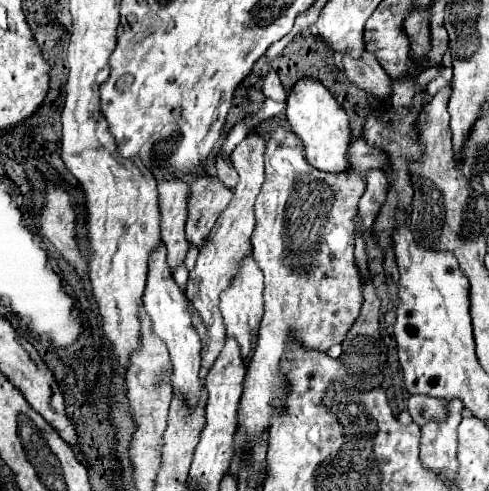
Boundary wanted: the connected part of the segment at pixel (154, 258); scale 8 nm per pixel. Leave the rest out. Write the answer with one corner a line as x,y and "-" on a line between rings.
159,243
159,249
151,255
149,261
149,277
147,277
147,289
143,293
143,307
151,317
153,331
155,335
167,345
171,363
173,363
173,373
171,373
171,385
173,391
185,397
189,403
195,403
199,399
201,391
201,381
199,381
199,353
201,353
201,339
197,335
197,329
191,321
191,313
187,309
187,297
183,289
175,283
173,273
165,261
167,251
163,249
163,243

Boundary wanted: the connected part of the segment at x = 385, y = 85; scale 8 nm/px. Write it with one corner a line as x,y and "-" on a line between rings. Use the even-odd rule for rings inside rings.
365,51
361,59
351,59
349,55
343,57
343,71
347,79
363,89
369,97
387,97
391,93
391,81
387,73
377,63
375,55

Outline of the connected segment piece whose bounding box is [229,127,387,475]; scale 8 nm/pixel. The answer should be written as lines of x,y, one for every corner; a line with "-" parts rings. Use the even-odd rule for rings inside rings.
277,127
271,137
265,143
265,183
255,203
255,231
251,235
253,245
253,257
259,263
261,271
265,273
265,315
259,327
259,355
253,357
245,385
243,395
239,403
239,427
235,433
235,455
229,467
229,473
239,473
239,463
243,455
243,443
245,439
255,439
259,433
269,429
269,417
271,407
269,401
275,395
283,395
285,387
281,385
283,377
279,371
283,349
287,347
287,341
291,337
299,339
307,349
323,349
327,351
331,345
343,343
343,337
349,333
351,325
355,323
361,305
363,305
363,285
359,279
359,269
355,265
355,215
357,215
357,203
365,191
365,173
369,169
383,169
387,167
387,157
379,153
379,149
371,149
367,141
363,141
363,135
357,137
351,143
349,151
349,163
351,169
347,173
331,175
323,173
315,167
311,167
305,159
305,149
299,137
285,129

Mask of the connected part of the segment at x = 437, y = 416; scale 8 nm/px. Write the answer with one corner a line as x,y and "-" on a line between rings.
411,395
407,401
409,415
413,421
423,427
427,421
445,421
447,419
447,399
437,399
437,397
427,397
427,395

